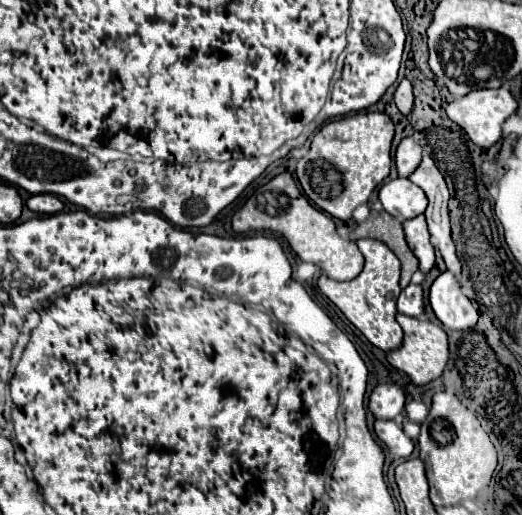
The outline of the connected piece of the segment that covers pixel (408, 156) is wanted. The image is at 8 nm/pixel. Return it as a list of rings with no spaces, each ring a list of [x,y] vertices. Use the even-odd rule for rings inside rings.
[[[403,138],[397,146],[395,152],[395,164],[397,164],[397,172],[401,178],[407,178],[421,162],[421,146],[411,138]]]

